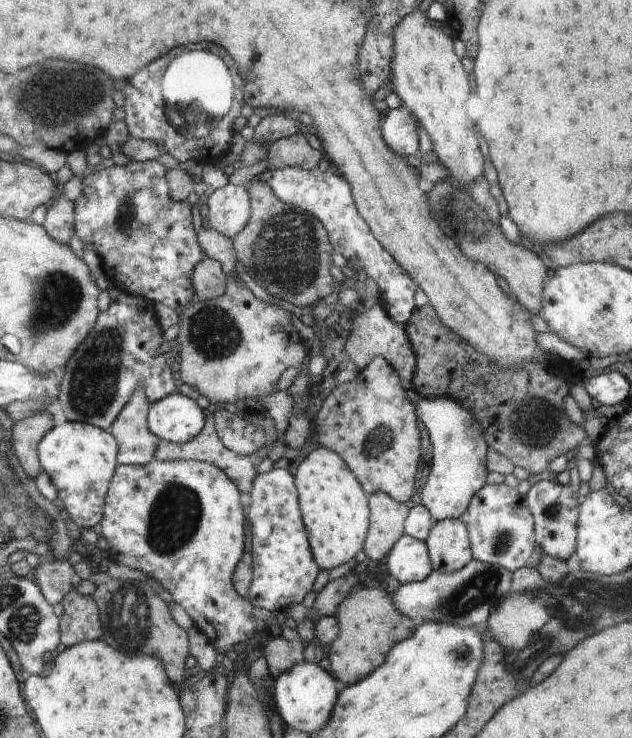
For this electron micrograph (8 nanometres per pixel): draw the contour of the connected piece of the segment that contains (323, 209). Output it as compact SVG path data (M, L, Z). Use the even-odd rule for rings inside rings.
M284 167L258 174L248 182L246 188L249 189L254 182L268 184L278 200L296 208L303 208L317 217L330 236L334 252L338 252L348 260L352 257L358 259L364 276L372 278L378 284L382 302L384 302L383 308L389 316L400 323L409 322L415 311L416 284L414 280L410 280L410 276L400 268L400 265L384 250L381 242L374 236L365 218L358 212L356 201L352 200L351 184L342 178L342 174L334 169L330 172L322 172L319 168Z

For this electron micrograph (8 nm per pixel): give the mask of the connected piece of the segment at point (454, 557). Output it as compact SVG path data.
M463 519L435 521L425 542L429 546L433 570L438 572L456 572L474 559L468 526Z

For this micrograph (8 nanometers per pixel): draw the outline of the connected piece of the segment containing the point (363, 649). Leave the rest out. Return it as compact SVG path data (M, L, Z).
M359 585L340 603L335 614L338 620L338 636L328 646L331 671L347 687L360 683L385 663L389 652L397 643L414 636L414 624L394 604L393 596L382 586L368 588Z

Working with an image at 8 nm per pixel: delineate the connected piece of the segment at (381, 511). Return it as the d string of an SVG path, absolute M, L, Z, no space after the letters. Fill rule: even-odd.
M385 492L370 495L370 530L366 537L366 556L380 560L401 538L402 524L406 518L406 503L400 504Z

